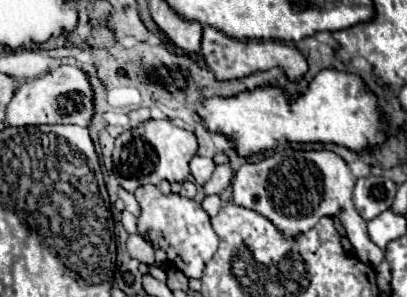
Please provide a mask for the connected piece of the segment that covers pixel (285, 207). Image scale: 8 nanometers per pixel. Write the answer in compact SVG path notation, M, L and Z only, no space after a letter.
M279 149L271 157L257 163L245 163L233 177L233 203L253 209L273 221L285 237L295 237L309 231L321 217L337 217L345 227L349 241L363 263L377 267L383 261L379 249L367 233L367 223L359 217L351 193L357 177L349 171L347 163L331 151L305 151L305 149Z

